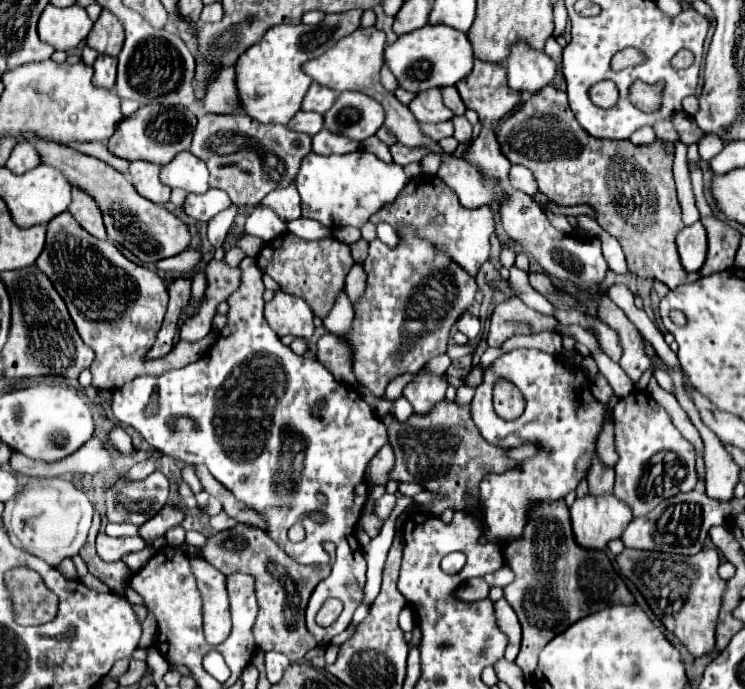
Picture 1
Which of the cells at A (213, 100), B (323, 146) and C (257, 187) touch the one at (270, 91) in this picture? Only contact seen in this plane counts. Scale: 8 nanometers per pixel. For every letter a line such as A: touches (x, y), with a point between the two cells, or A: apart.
A: touches (236, 89)
B: apart
C: touches (260, 121)

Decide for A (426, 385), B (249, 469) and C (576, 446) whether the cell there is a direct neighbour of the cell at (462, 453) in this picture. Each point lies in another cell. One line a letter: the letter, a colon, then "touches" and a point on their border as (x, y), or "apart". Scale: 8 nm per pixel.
A: touches (430, 411)
B: touches (387, 429)
C: touches (480, 433)

